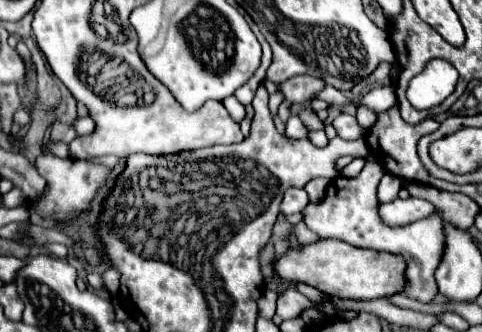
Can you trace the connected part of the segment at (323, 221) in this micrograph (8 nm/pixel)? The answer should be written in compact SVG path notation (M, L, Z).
M366 161L364 169L358 177L336 177L328 185L326 197L320 203L308 203L304 213L304 223L318 237L332 237L346 241L350 245L376 251L386 251L398 255L406 261L406 297L416 299L420 303L430 303L434 299L434 271L444 255L444 223L434 213L426 219L414 221L406 227L388 227L378 221L377 187L385 174L382 164L378 161Z

